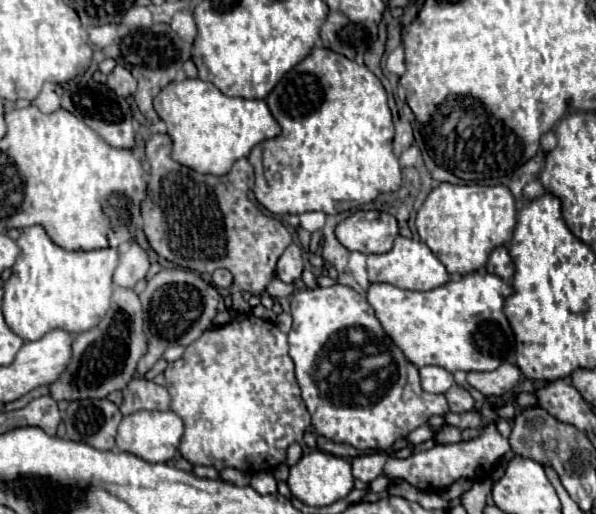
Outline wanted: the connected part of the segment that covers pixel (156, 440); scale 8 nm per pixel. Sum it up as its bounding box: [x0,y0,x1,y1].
[117,411,183,463]

